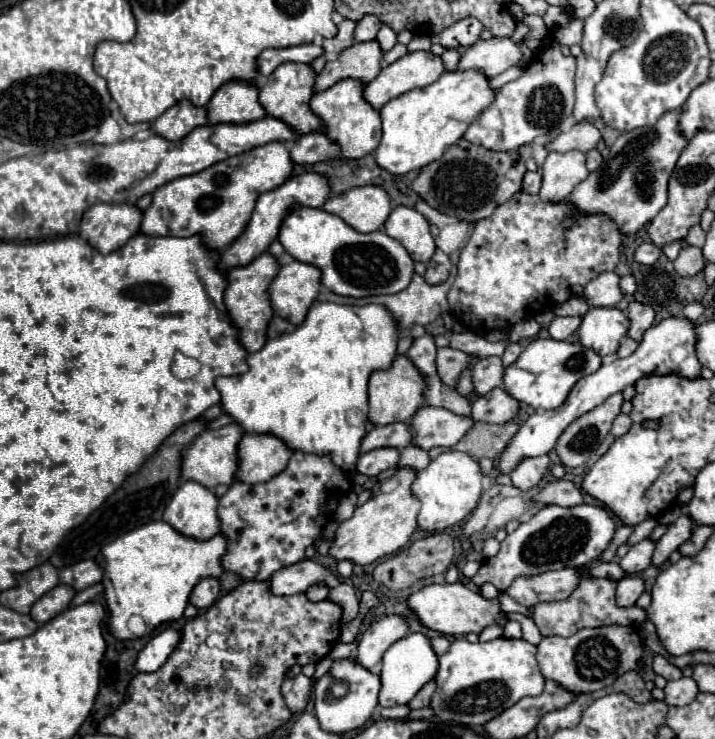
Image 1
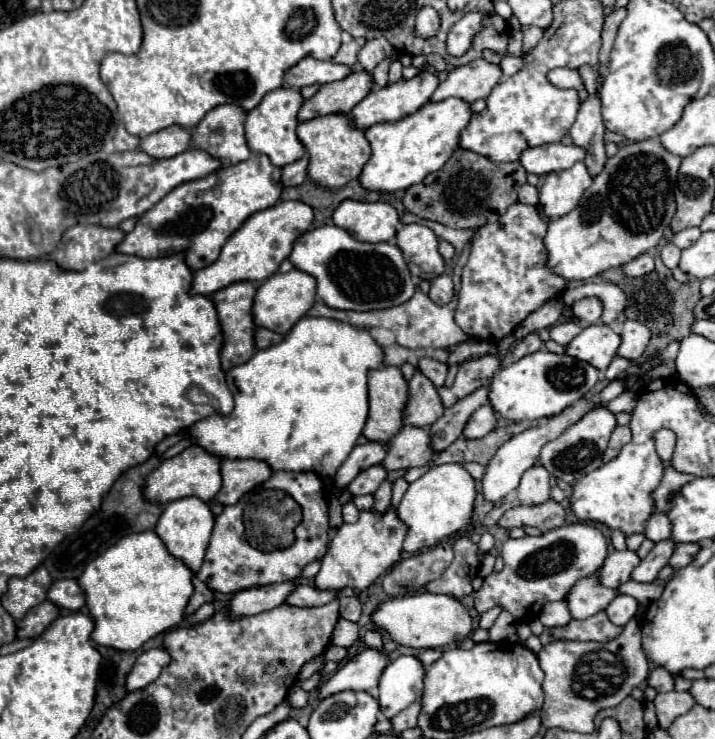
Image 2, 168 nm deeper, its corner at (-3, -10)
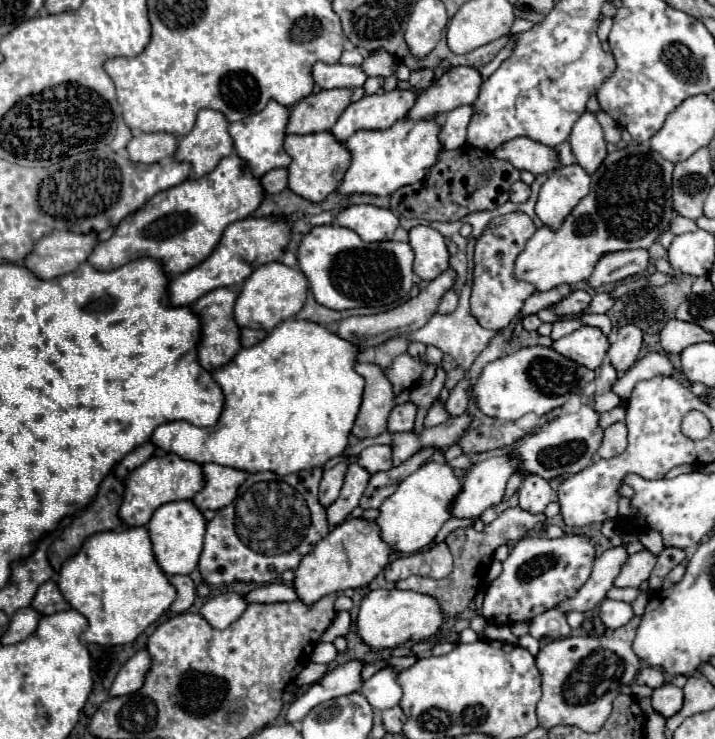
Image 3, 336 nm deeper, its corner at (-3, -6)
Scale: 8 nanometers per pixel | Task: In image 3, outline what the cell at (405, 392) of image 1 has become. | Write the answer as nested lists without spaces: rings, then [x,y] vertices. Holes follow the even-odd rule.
[[[359,363],[355,371],[365,377],[365,391],[361,411],[351,433],[359,439],[387,433],[387,417],[395,407],[395,393],[391,381],[387,379],[385,371],[375,363]]]

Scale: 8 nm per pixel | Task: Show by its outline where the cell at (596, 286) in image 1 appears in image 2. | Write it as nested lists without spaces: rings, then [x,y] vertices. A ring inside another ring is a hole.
[[[581,299],[581,301],[575,301],[571,309],[577,321],[581,321],[583,325],[593,325],[593,323],[599,323],[603,305],[599,299]]]

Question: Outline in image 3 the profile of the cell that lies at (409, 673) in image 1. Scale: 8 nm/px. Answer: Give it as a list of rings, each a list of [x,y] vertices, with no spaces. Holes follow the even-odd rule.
[[[383,667],[363,683],[363,695],[367,697],[373,709],[383,711],[395,707],[401,701],[403,689],[397,683],[397,675],[399,671],[395,667]]]

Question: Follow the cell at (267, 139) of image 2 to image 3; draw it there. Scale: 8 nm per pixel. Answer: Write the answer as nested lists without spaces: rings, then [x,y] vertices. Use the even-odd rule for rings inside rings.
[[[271,99],[263,111],[229,125],[229,133],[233,137],[235,151],[241,159],[245,159],[251,165],[253,175],[263,177],[267,171],[271,171],[275,167],[289,167],[291,159],[289,159],[289,153],[283,147],[287,123],[289,123],[289,107]]]

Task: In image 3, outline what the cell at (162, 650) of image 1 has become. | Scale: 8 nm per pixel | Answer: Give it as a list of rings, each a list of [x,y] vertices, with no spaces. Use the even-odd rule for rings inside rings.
[[[141,649],[137,651],[123,667],[121,671],[117,673],[113,685],[111,685],[111,695],[117,697],[117,695],[129,695],[137,689],[141,689],[143,681],[145,681],[145,675],[149,673],[151,669],[151,655],[147,649]]]

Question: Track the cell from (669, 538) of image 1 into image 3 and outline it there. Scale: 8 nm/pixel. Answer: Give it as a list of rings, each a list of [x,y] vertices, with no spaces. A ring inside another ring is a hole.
[[[643,549],[629,557],[625,567],[621,567],[619,577],[615,579],[617,587],[641,587],[649,579],[653,567],[657,563],[657,555]]]

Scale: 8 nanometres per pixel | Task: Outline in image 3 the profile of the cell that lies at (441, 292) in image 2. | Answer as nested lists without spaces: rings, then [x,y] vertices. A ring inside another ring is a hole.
[[[449,289],[449,291],[445,291],[445,295],[441,297],[437,311],[441,311],[441,313],[451,313],[451,311],[455,311],[455,307],[457,307],[457,293],[455,293],[455,289]]]

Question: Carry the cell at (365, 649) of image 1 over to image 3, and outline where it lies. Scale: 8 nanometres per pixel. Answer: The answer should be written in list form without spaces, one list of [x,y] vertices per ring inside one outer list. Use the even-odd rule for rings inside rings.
[[[357,659],[347,661],[343,665],[337,665],[319,683],[313,683],[301,697],[297,697],[291,703],[285,721],[287,723],[297,723],[315,705],[325,703],[325,701],[329,701],[333,697],[341,697],[341,695],[349,695],[349,693],[361,691],[361,687],[363,687],[363,677],[361,677],[363,667],[365,667],[365,663],[357,661]]]

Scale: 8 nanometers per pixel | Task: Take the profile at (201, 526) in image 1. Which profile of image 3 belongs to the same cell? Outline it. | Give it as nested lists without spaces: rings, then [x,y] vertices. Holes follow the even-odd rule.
[[[171,501],[161,505],[149,521],[149,535],[159,567],[167,575],[179,575],[179,573],[189,575],[197,567],[203,549],[205,529],[207,529],[207,521],[193,501]]]

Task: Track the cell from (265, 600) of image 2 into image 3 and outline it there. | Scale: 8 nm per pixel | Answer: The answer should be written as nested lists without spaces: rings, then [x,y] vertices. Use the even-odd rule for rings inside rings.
[[[229,591],[229,593],[223,593],[223,595],[209,599],[201,607],[201,617],[205,617],[213,627],[225,629],[243,615],[247,605],[249,603],[245,601],[245,597],[241,593]]]

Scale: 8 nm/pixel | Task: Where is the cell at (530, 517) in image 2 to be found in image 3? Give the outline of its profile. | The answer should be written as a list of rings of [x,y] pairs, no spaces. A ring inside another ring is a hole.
[[[513,507],[513,509],[507,509],[503,511],[491,525],[487,525],[481,533],[477,533],[473,527],[465,527],[465,529],[455,529],[447,535],[445,543],[449,545],[453,557],[455,557],[455,563],[453,563],[453,571],[449,577],[445,579],[427,579],[427,577],[409,577],[409,579],[403,579],[399,581],[395,587],[397,589],[411,589],[411,591],[419,591],[419,593],[429,593],[433,597],[437,597],[437,601],[441,603],[443,611],[445,611],[445,617],[453,617],[457,613],[461,613],[469,599],[475,597],[475,593],[479,589],[485,587],[485,575],[487,575],[487,569],[491,565],[491,559],[493,559],[493,553],[499,545],[505,545],[507,541],[519,541],[529,529],[535,527],[535,523],[545,523],[547,517],[543,513],[529,513],[529,511],[523,511],[521,507]]]

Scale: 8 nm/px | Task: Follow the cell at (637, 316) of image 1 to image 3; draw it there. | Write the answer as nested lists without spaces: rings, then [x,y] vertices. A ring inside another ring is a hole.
[[[629,323],[621,327],[617,333],[617,341],[607,351],[609,363],[613,363],[613,367],[617,367],[619,373],[625,373],[637,361],[641,343],[643,343],[643,331],[637,325]]]

